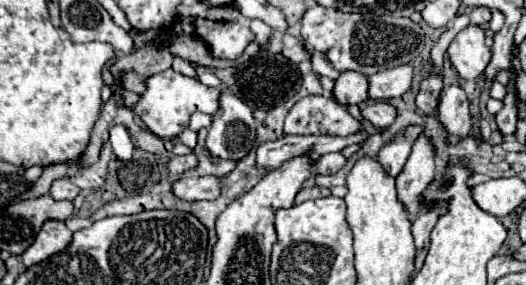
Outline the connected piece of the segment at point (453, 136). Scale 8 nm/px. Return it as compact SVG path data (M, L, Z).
M451 85L443 91L439 99L439 111L437 111L439 123L447 131L447 143L455 145L471 133L471 115L469 115L469 101L465 91L459 85Z

